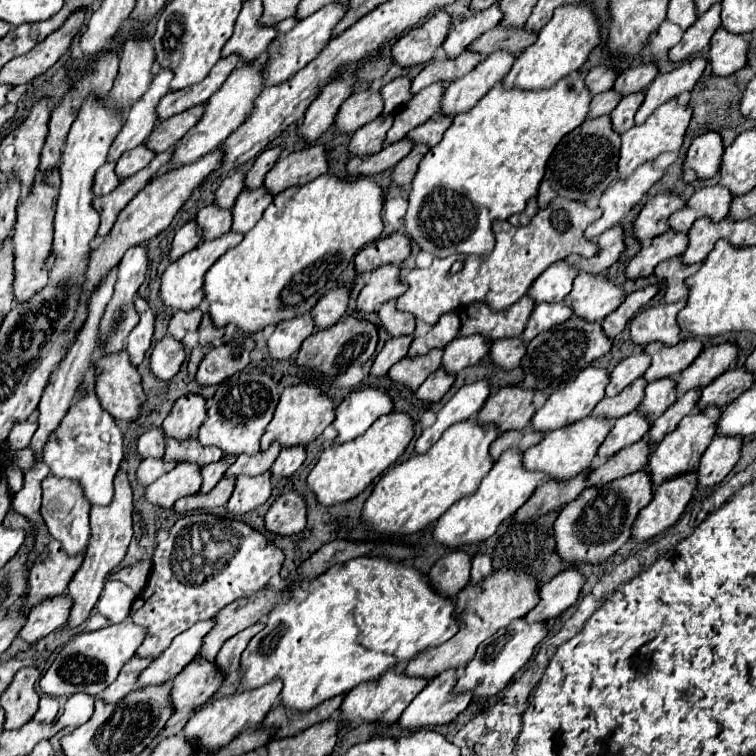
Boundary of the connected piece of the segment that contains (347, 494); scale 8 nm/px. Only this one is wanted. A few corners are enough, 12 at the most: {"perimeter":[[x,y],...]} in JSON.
{"perimeter":[[385,414],[353,442],[323,450],[307,476],[321,506],[359,496],[413,438]]}

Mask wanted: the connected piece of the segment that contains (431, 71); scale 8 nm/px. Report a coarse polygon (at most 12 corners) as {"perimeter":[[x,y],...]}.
{"perimeter":[[463,52],[455,60],[431,60],[411,82],[411,94],[435,82],[453,82],[479,64]]}

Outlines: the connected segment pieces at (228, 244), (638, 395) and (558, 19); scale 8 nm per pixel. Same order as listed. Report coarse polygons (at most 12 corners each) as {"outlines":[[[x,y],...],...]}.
{"outlines":[[[229,232],[169,264],[159,300],[195,310],[207,270],[243,240]],[[639,378],[613,398],[603,398],[595,418],[621,418],[643,400]],[[559,6],[505,88],[545,90],[599,44],[593,8]]]}

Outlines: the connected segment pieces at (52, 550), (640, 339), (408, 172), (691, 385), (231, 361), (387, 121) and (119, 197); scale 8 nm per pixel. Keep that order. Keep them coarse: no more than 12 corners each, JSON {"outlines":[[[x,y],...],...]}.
{"outlines":[[[51,540],[29,570],[23,616],[61,596],[83,556]],[[685,300],[659,304],[631,320],[629,338],[675,346]],[[425,144],[413,150],[393,168],[391,182],[409,186],[419,160],[427,154]],[[733,344],[705,348],[679,374],[677,394],[703,390],[735,362]],[[251,336],[211,348],[195,374],[215,386],[249,364]],[[375,118],[349,142],[349,158],[371,156],[383,148],[393,118]],[[175,148],[157,154],[111,194],[95,198],[99,234],[113,228],[119,212],[171,162]]]}

